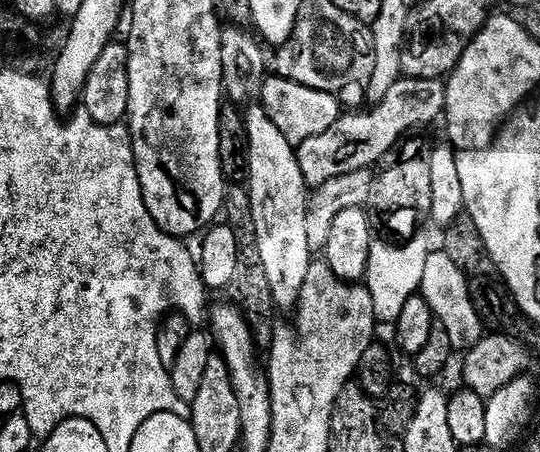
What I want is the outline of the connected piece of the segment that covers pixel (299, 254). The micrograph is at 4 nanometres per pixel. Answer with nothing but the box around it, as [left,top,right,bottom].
[244,105,311,312]

